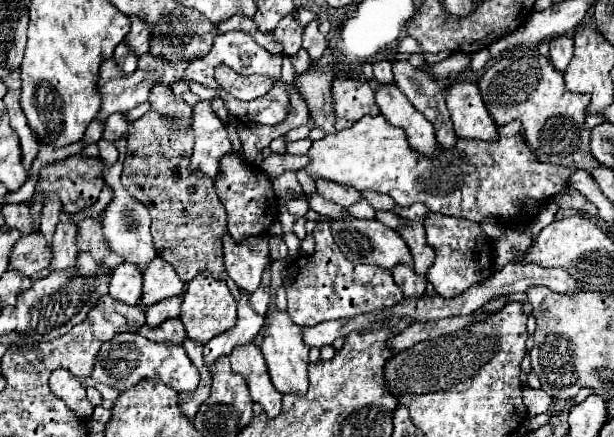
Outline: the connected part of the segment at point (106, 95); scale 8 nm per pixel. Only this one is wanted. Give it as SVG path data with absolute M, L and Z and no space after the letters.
M107 59L99 71L97 89L101 95L101 109L97 117L105 121L113 113L127 113L133 107L145 103L155 81L157 75L145 73L141 69L137 69L131 77L123 77L115 61Z

